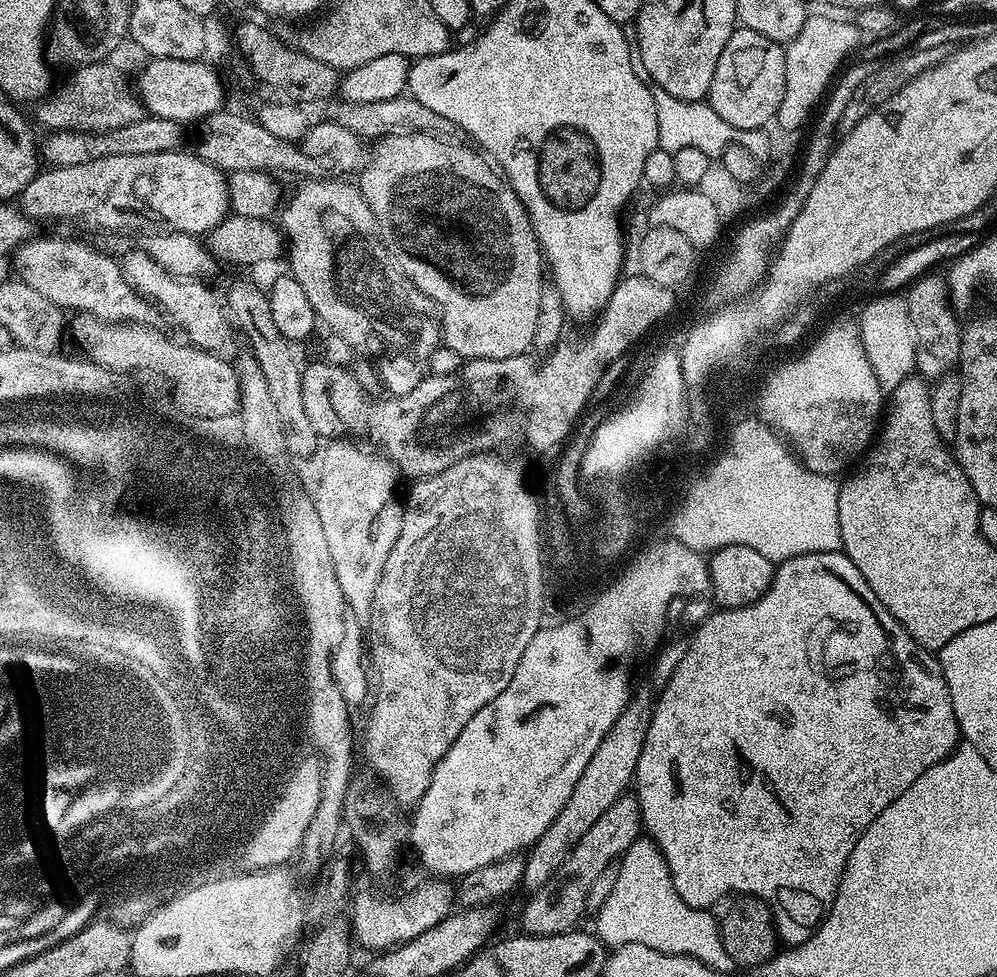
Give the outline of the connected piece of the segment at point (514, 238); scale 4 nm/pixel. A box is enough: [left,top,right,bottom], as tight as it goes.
[358,132,546,361]

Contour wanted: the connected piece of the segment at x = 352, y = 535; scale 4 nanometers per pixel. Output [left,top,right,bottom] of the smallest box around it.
[314,438,404,610]

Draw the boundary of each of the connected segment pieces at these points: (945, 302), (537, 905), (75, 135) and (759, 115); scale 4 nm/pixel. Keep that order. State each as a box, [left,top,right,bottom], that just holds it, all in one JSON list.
[[906,274,962,382],[520,795,641,936],[39,114,186,168],[706,26,786,132]]

